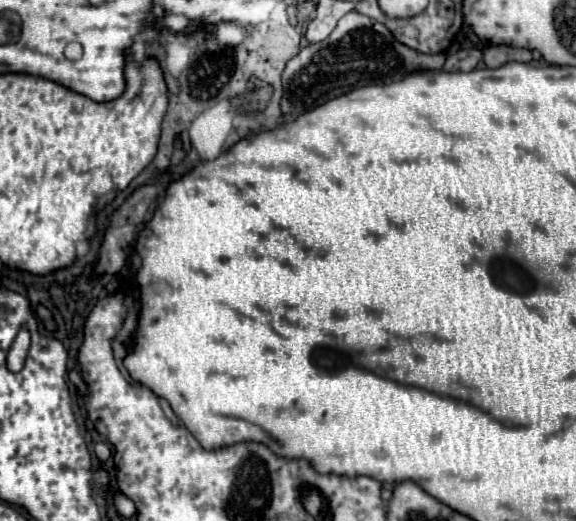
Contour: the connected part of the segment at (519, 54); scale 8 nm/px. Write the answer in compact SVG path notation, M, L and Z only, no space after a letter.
M483 47L483 63L489 69L501 67L509 61L531 63L531 51L529 49L515 49L515 47Z

